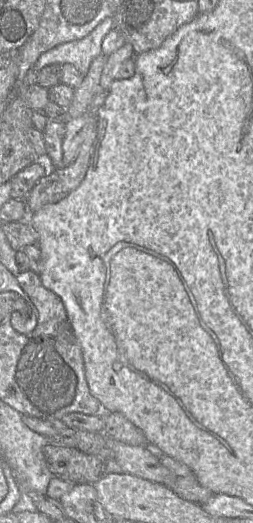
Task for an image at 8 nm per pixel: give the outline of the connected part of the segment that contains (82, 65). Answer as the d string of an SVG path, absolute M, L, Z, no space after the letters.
M107 17L82 39L65 42L44 52L32 67L39 71L52 64L71 64L86 76L91 62L102 54L102 41L113 28L114 18Z

